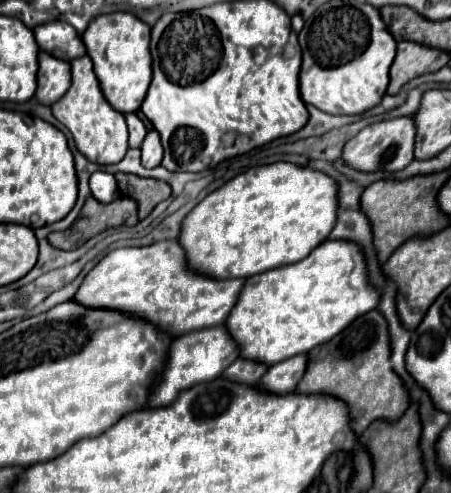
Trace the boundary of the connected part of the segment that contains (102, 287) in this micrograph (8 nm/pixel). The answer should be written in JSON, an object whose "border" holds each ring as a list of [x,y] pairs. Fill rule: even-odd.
{"border":[[[173,238],[143,248],[111,250],[85,276],[75,300],[91,308],[119,308],[131,316],[151,320],[157,328],[163,328],[173,336],[181,336],[191,330],[209,328],[211,324],[225,324],[243,284],[245,278],[217,280],[193,272],[179,238]]]}

